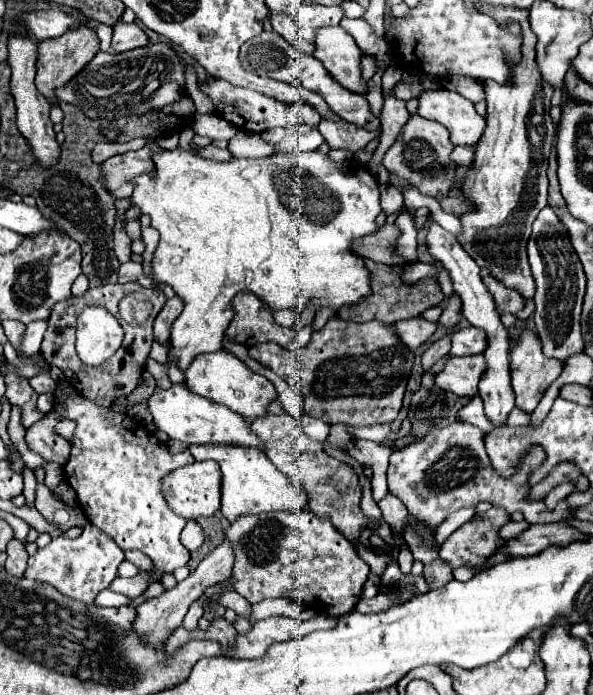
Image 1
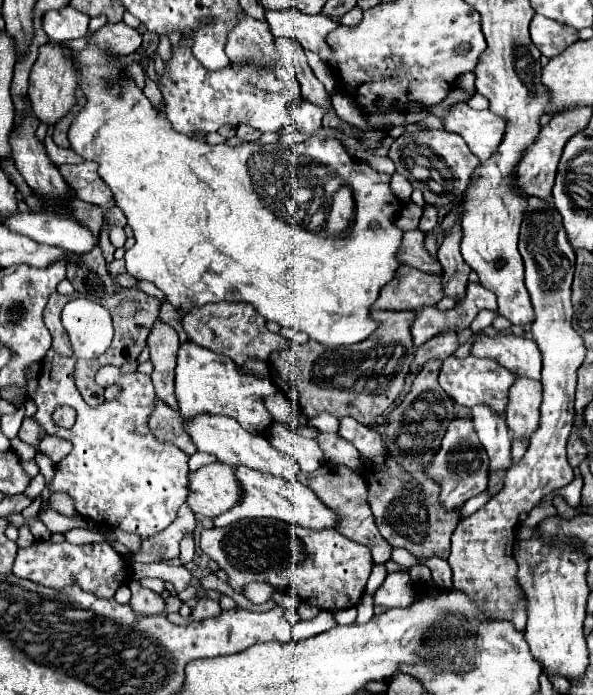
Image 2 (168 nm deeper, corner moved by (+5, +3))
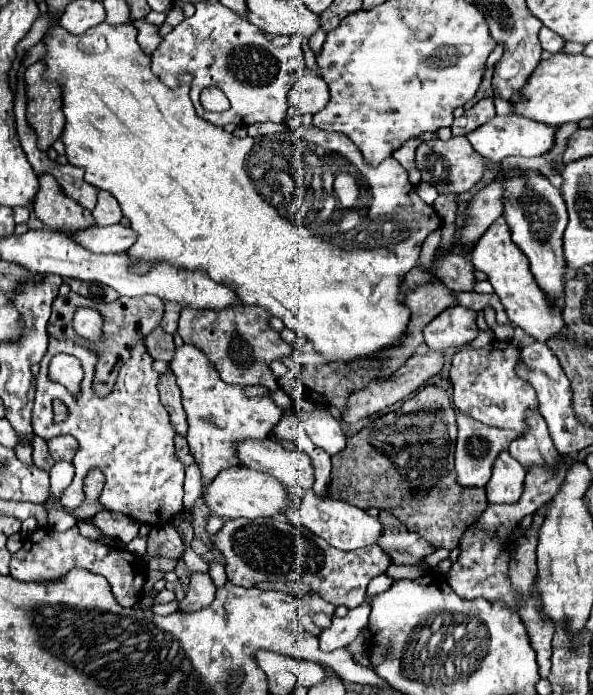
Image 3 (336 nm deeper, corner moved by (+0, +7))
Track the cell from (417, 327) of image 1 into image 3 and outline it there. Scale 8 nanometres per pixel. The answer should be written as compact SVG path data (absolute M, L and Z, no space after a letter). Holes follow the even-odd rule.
M453 306L451 310L445 310L423 330L425 344L437 352L465 346L473 342L477 334L477 312L465 306Z

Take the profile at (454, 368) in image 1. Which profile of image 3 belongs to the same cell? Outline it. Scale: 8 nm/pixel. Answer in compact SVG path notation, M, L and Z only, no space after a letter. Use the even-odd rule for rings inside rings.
M491 342L489 352L461 348L451 362L451 384L453 384L453 402L455 408L471 418L495 426L509 428L519 434L529 430L527 410L539 410L539 400L535 388L517 376L515 366L521 360L521 350L511 342Z

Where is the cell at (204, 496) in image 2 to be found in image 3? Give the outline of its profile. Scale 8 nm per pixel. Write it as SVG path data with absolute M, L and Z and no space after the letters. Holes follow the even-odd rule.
M239 466L239 470L223 470L223 474L217 474L217 478L211 482L211 486L207 486L207 490L203 492L203 500L215 516L221 516L227 520L273 518L273 516L281 514L283 510L287 510L287 506L289 508L293 506L293 502L287 498L283 484L279 484L275 478L271 478L263 472L255 472L247 466Z

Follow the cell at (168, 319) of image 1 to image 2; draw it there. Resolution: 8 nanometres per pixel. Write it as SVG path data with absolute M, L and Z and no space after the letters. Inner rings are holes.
M158 318L150 330L148 348L150 348L150 360L154 364L152 384L156 388L156 396L168 402L170 408L178 410L174 398L174 368L176 368L176 354L180 348L180 340L176 330Z

